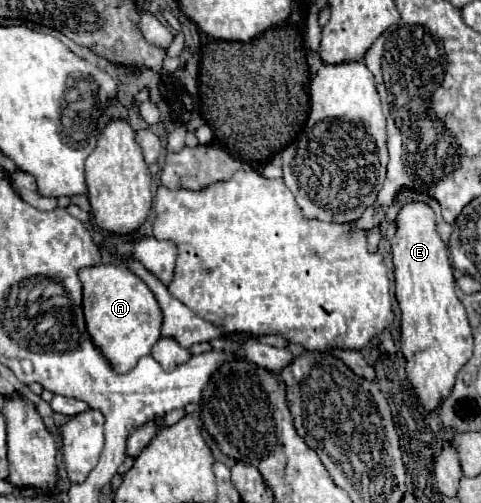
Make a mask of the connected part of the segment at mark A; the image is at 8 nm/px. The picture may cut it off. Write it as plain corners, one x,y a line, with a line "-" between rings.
96,265
78,271
84,287
84,317
88,333
118,373
130,371
134,363
148,355
152,345
162,337
162,309
146,283
126,265

